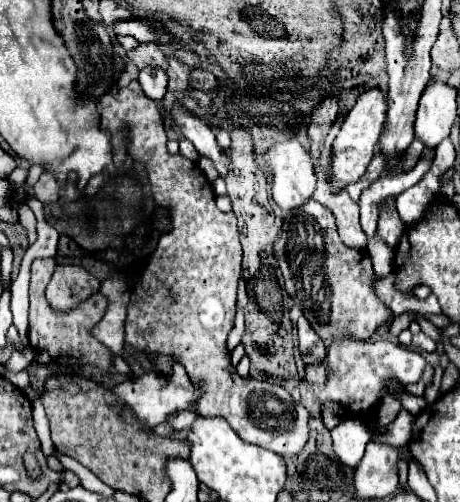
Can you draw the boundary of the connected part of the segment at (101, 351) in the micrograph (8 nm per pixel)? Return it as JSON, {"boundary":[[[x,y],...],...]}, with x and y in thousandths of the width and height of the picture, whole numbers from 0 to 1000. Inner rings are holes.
{"boundary":[[[96,514],[70,522],[70,558],[65,558],[65,649],[61,649],[61,677],[74,701],[104,701],[113,721],[130,733],[178,733],[178,729],[209,729],[217,737],[243,741],[243,701],[226,685],[217,685],[200,657],[222,637],[235,614],[235,594],[226,586],[200,586],[183,606],[174,606],[165,618],[152,618],[143,625],[113,622],[109,610],[96,598],[96,562],[104,562],[130,522],[122,514]]]}

